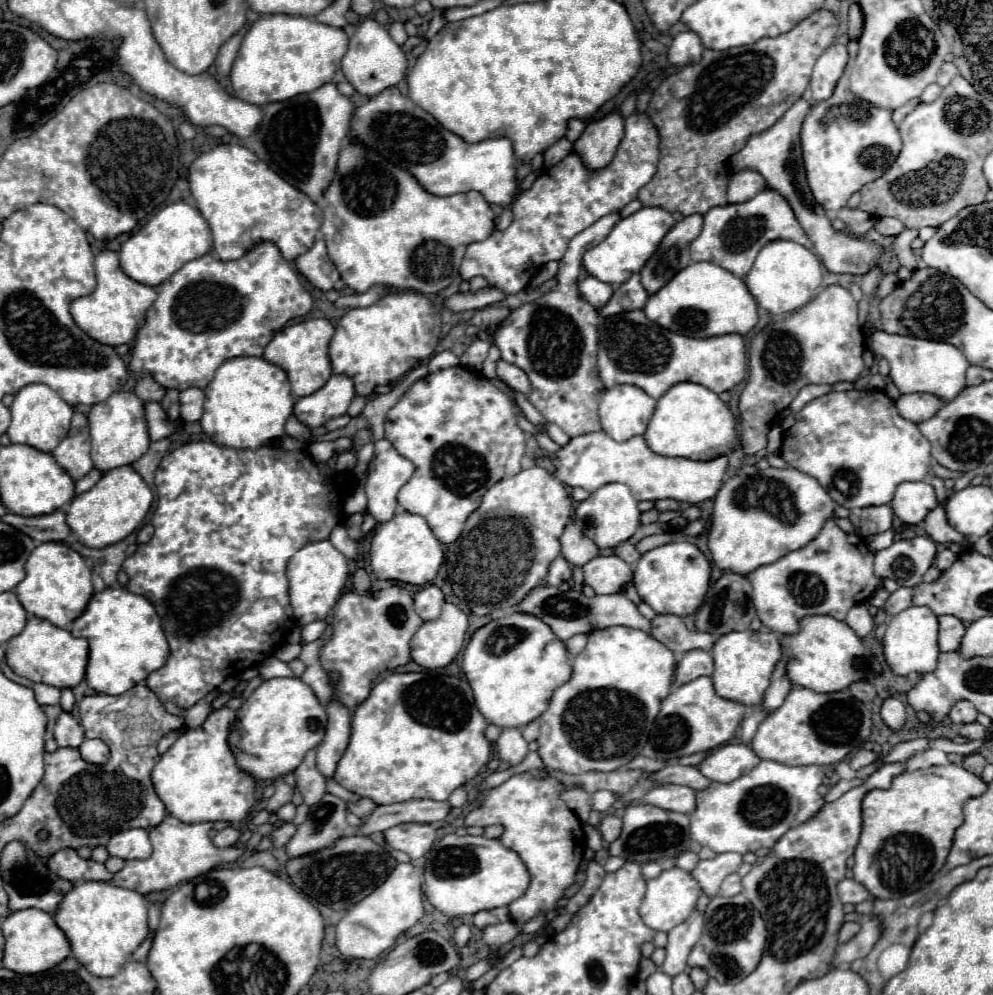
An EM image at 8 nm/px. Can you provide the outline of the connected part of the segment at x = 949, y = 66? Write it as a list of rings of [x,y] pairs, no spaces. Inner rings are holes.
[[[946,62],[946,64],[940,68],[940,72],[938,72],[938,80],[936,80],[936,82],[938,82],[940,86],[946,86],[956,74],[958,74],[956,66],[954,66],[952,62]]]

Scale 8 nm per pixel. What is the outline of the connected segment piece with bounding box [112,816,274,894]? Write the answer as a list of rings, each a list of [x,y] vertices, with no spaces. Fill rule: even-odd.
[[[166,816],[156,828],[150,830],[150,842],[152,842],[152,848],[154,848],[152,856],[148,860],[128,860],[126,866],[114,876],[112,884],[128,888],[128,890],[136,890],[140,894],[162,892],[162,890],[174,888],[174,886],[188,882],[188,880],[200,876],[200,874],[206,874],[212,868],[220,868],[224,864],[236,862],[244,852],[256,850],[260,840],[274,832],[274,826],[270,822],[266,822],[252,832],[252,838],[244,846],[230,846],[230,848],[216,848],[212,844],[208,832],[210,832],[208,822],[184,824],[184,822],[176,820],[174,816]]]

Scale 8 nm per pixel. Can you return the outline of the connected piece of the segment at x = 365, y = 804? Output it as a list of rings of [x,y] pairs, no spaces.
[[[364,798],[364,800],[358,800],[358,802],[350,802],[348,804],[348,810],[352,812],[352,814],[356,814],[358,818],[362,818],[362,816],[366,816],[366,814],[370,814],[370,810],[374,810],[374,802],[372,800],[368,800],[368,798]]]

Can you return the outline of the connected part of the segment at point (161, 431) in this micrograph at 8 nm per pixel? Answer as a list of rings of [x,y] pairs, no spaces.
[[[144,402],[144,412],[146,412],[150,440],[160,440],[160,438],[166,438],[168,434],[176,432],[176,424],[172,424],[168,420],[166,412],[160,410],[158,402]]]

